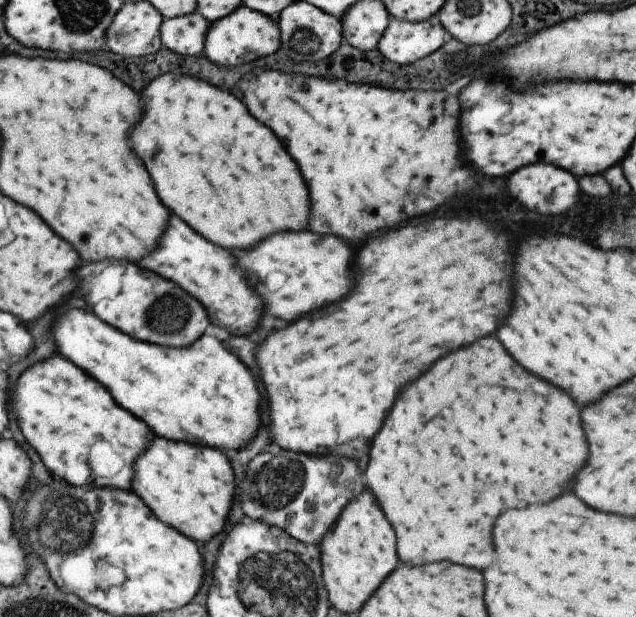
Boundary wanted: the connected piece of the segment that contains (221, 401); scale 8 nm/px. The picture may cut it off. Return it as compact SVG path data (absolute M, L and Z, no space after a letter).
M71 310L63 314L53 326L53 338L59 346L61 356L69 358L73 364L81 366L91 378L109 388L115 402L141 418L157 436L177 442L181 440L189 444L203 444L225 450L241 450L261 426L261 392L257 388L257 380L253 382L251 370L233 352L223 348L221 340L213 334L205 334L205 338L197 340L191 350L163 348L127 338L127 334L99 320L91 312Z

